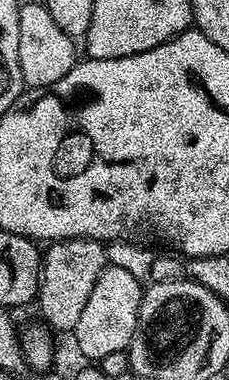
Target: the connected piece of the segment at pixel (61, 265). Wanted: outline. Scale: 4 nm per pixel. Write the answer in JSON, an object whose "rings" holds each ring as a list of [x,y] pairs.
{"rings":[[[75,239],[53,242],[47,249],[50,250],[42,253],[42,278],[38,280],[36,306],[42,312],[41,320],[51,330],[72,331],[76,319],[80,319],[80,311],[84,311],[84,303],[88,303],[88,295],[92,295],[92,287],[96,287],[96,279],[108,264],[102,250],[105,248],[97,241]]]}

